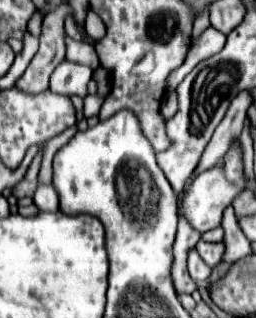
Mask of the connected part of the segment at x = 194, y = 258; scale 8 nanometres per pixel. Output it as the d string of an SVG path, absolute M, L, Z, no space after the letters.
M191 249L189 251L187 265L189 265L189 275L191 275L193 281L197 281L197 283L207 281L207 267L205 267L203 259L197 255L197 249Z

